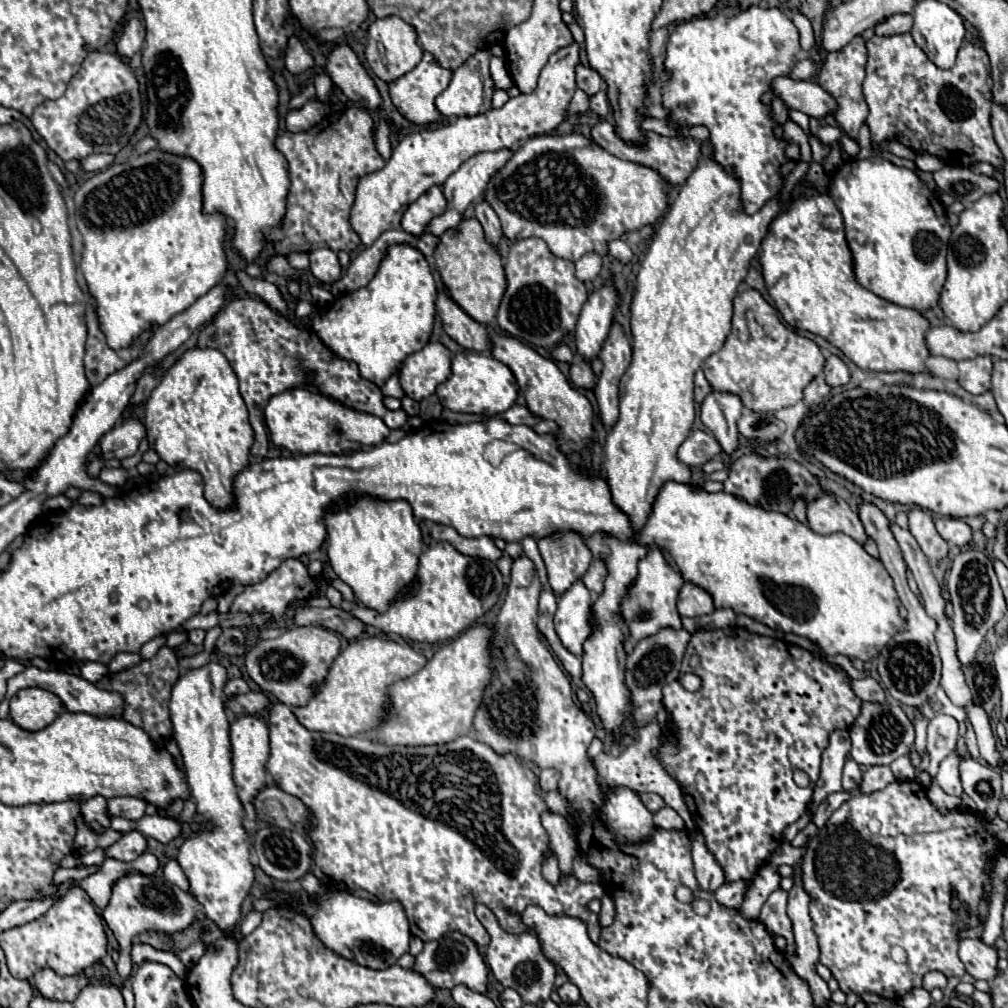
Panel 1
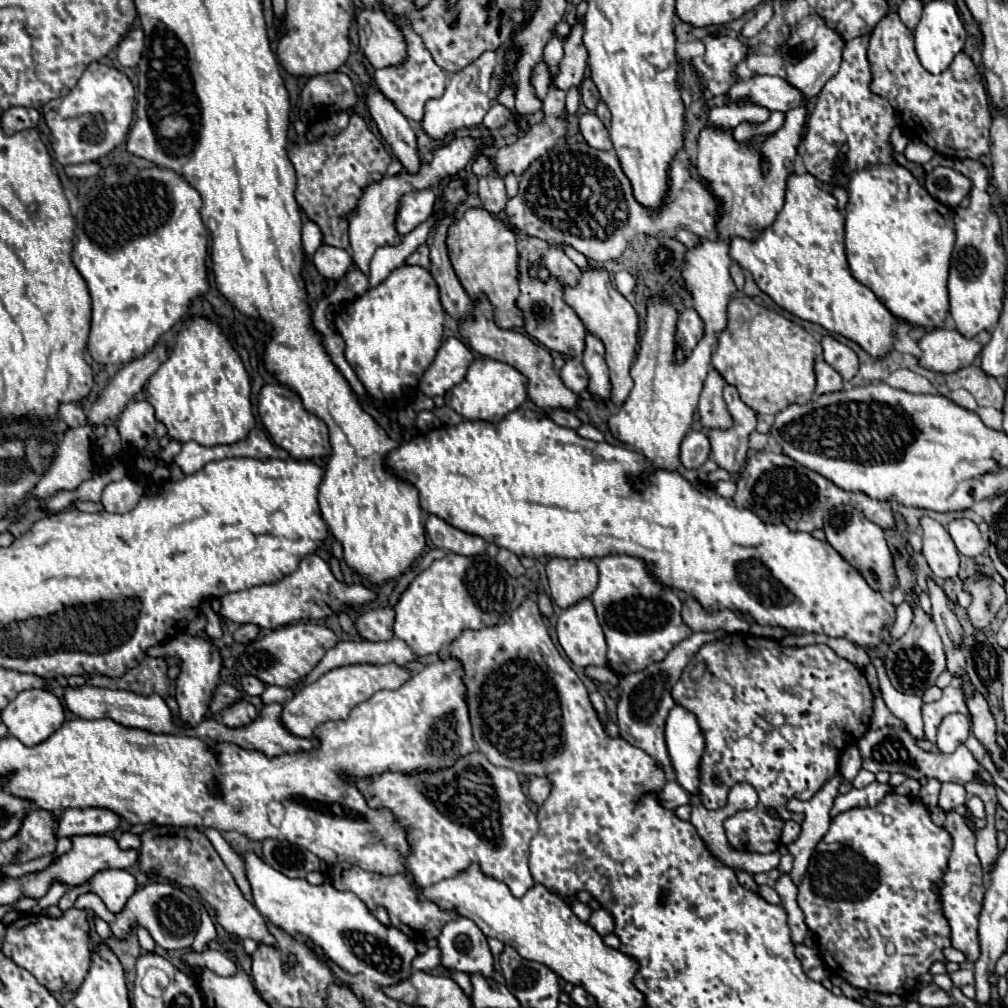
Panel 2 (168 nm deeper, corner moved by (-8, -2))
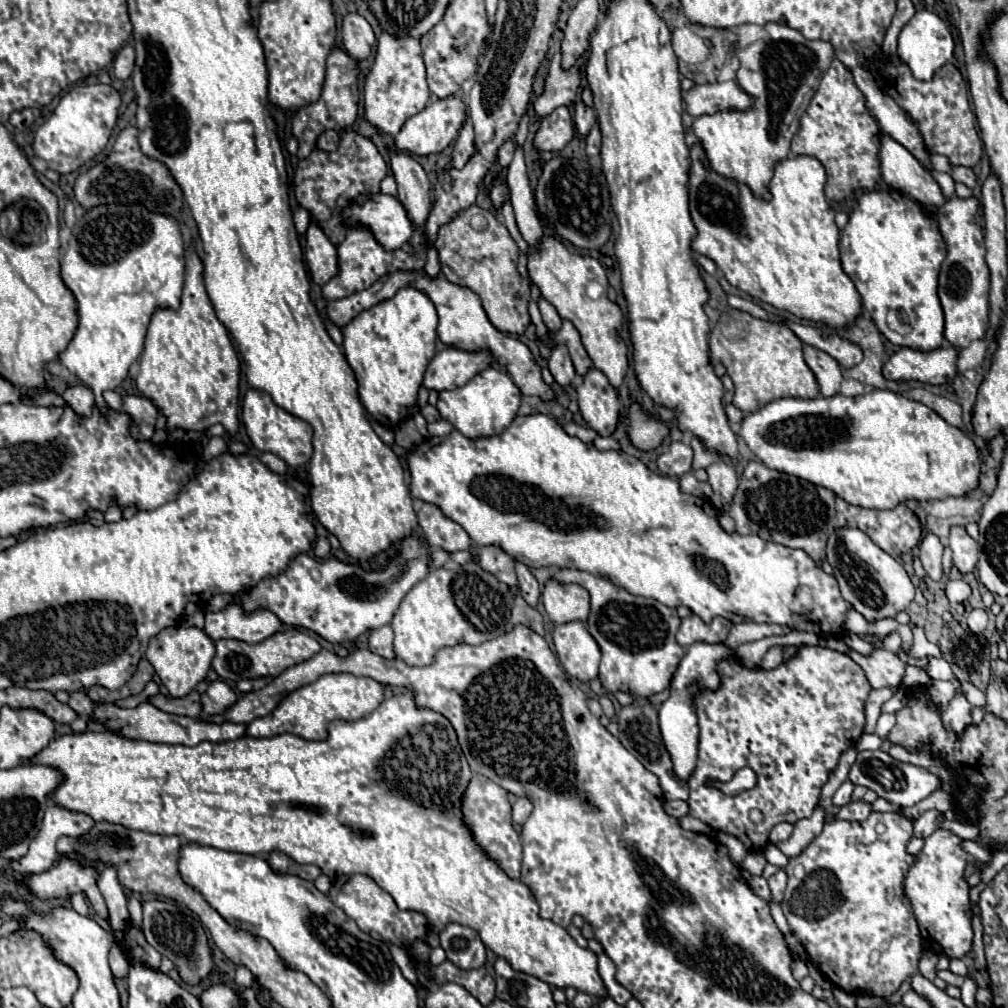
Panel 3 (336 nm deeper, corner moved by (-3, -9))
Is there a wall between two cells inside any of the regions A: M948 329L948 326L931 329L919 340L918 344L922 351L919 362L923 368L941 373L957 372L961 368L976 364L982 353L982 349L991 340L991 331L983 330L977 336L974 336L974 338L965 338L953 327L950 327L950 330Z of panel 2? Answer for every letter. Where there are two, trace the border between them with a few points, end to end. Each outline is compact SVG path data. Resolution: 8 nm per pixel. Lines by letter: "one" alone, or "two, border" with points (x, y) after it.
A: one

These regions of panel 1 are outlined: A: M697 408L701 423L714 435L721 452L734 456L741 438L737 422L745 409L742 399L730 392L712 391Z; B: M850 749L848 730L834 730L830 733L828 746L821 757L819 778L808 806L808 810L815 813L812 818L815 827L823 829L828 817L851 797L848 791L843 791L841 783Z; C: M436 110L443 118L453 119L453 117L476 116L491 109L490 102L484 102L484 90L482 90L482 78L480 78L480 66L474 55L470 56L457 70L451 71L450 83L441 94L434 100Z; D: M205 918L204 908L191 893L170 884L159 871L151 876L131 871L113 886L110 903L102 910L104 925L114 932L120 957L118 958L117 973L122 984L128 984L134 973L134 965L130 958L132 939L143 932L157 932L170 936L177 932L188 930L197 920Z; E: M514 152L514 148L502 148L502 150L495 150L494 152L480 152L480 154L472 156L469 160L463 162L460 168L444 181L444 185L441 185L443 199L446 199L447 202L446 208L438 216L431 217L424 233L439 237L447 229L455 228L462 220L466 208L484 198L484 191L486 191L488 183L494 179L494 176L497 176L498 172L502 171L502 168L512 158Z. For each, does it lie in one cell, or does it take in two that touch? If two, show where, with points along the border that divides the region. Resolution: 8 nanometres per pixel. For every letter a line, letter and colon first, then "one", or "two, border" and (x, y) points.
A: one
B: two, border (842, 791), (837, 790), (830, 793), (817, 806), (815, 812)
C: one
D: one
E: one

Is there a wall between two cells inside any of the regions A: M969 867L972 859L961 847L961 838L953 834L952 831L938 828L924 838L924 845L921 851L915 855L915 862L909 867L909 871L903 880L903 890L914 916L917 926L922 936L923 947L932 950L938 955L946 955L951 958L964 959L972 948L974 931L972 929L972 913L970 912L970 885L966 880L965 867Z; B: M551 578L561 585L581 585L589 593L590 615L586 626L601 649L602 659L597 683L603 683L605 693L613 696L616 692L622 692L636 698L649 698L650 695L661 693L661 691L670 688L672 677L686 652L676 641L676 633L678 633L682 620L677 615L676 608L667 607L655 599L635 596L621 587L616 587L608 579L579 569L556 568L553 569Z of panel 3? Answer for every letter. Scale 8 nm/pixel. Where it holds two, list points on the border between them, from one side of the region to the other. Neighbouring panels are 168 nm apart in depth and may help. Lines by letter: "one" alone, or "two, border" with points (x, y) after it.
A: one
B: one

